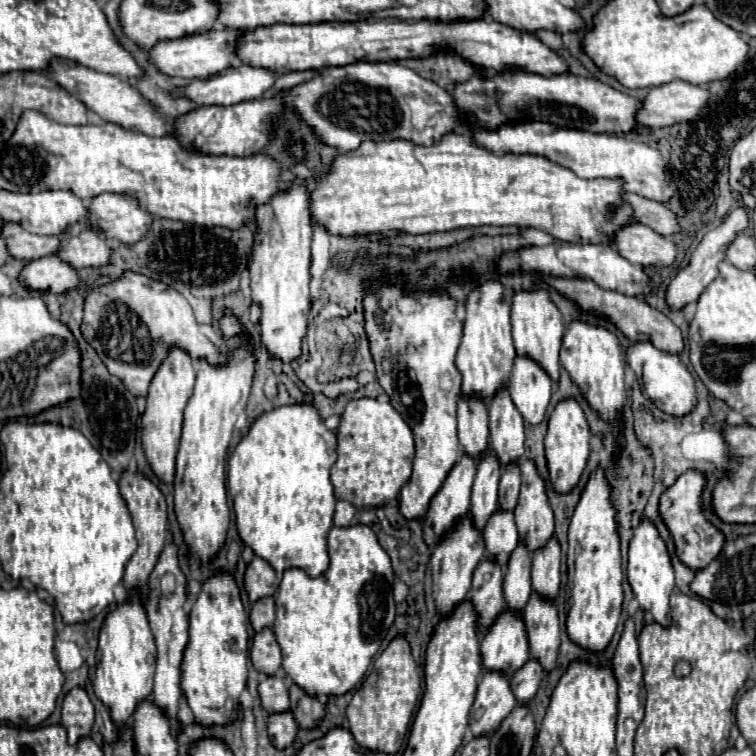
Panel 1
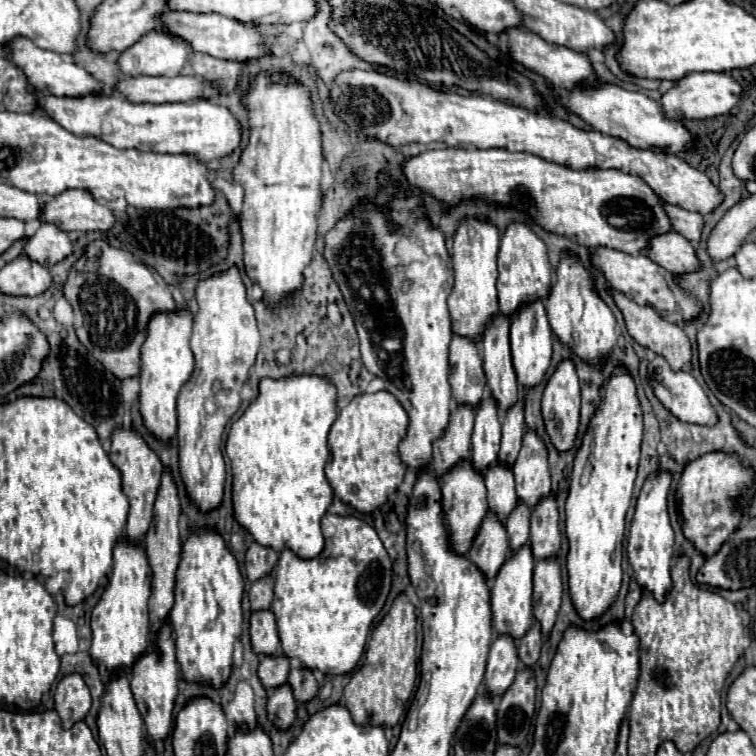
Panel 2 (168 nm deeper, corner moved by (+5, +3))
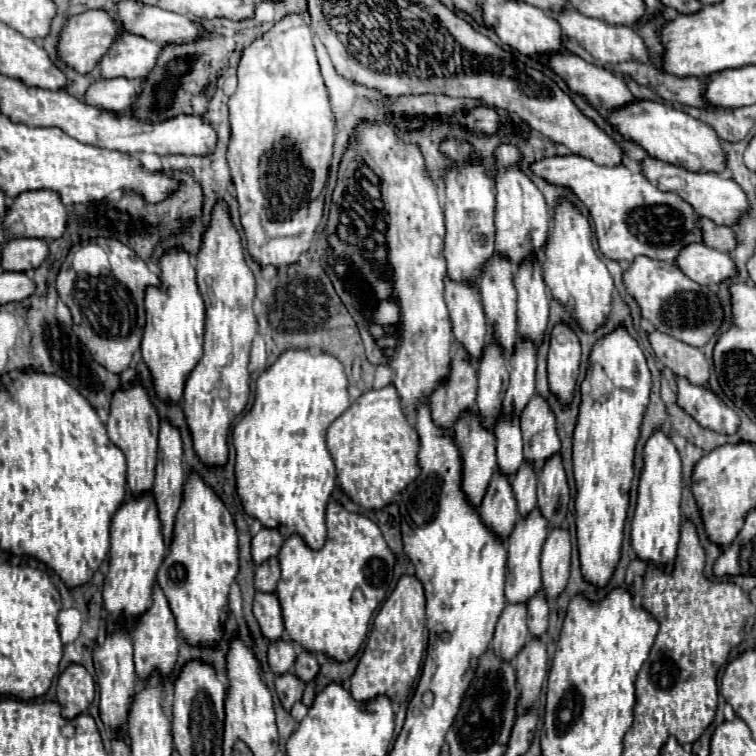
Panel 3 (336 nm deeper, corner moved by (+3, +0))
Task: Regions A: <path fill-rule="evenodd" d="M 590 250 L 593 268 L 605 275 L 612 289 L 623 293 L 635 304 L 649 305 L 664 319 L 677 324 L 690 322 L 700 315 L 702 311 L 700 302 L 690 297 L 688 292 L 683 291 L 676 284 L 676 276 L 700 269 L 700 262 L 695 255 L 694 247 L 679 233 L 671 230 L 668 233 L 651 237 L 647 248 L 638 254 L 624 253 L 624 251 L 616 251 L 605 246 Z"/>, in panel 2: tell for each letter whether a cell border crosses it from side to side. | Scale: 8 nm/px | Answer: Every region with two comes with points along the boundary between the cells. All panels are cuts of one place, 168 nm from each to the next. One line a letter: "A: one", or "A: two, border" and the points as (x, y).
A: two, border (642, 252), (659, 265), (675, 276)

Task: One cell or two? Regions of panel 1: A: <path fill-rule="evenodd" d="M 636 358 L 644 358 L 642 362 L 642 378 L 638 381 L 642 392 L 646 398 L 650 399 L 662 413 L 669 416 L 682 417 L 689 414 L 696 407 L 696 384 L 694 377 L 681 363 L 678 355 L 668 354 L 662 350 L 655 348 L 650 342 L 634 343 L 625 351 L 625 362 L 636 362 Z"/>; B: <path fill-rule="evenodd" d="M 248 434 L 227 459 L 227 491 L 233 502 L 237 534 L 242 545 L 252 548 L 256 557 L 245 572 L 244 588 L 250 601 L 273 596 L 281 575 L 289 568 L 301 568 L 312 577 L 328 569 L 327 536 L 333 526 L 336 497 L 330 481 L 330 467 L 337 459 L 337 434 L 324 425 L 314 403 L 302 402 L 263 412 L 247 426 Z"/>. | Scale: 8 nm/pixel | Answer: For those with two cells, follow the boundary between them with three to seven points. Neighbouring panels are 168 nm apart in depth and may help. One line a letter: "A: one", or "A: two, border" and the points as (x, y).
A: one
B: two, border (256, 555), (263, 557), (281, 574)

